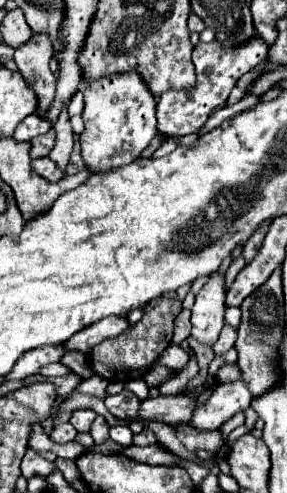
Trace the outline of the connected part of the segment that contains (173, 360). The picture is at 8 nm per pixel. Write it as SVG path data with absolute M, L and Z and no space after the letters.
M171 343L171 345L161 353L161 357L159 357L157 363L181 371L181 369L187 365L187 359L189 359L189 357L187 357L187 353L181 349L181 345Z

